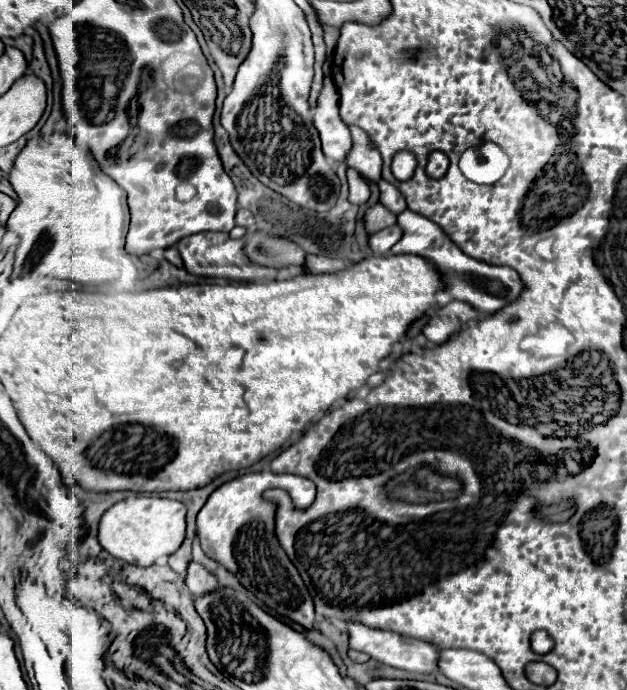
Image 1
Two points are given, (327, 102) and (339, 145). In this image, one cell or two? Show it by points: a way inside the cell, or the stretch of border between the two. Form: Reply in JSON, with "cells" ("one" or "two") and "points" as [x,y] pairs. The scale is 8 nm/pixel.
{"cells":"one","points":[[322,125],[342,141]]}

